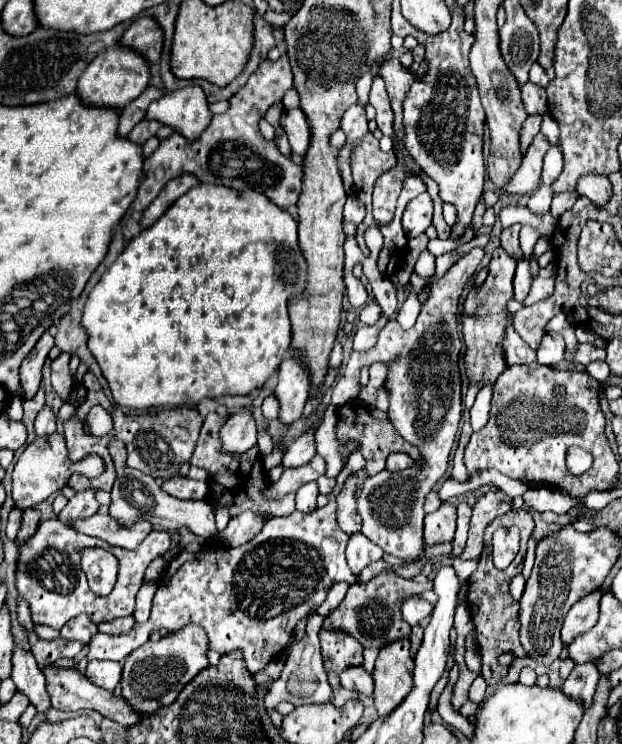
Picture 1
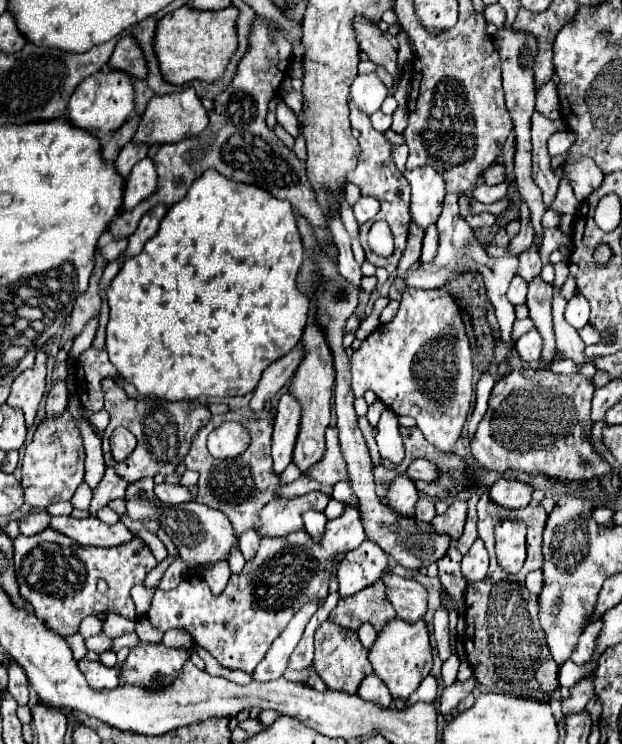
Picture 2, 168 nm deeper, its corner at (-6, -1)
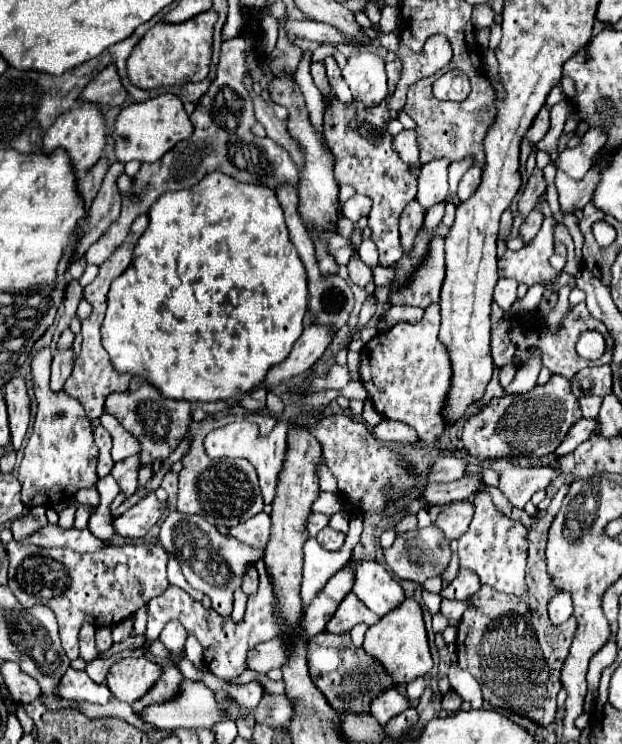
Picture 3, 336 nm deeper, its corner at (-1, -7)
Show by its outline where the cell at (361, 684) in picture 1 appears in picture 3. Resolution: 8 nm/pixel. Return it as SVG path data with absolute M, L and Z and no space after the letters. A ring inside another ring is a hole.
M388 689L374 699L372 713L374 713L374 717L378 717L380 725L386 725L386 721L390 721L390 717L396 717L398 713L406 711L408 707L410 707L410 701L406 701L406 697L398 689Z

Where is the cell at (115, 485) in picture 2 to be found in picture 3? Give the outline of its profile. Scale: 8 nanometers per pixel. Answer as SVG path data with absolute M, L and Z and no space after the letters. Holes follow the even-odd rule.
M132 455L132 457L116 463L112 469L112 477L118 481L120 489L126 493L126 497L130 497L138 487L138 471L140 471L138 455Z

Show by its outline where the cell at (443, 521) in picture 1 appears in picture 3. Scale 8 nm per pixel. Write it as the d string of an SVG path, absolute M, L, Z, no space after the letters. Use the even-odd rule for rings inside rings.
M456 501L440 511L436 527L444 531L448 541L456 541L462 533L468 531L472 515L474 515L474 505L470 501Z

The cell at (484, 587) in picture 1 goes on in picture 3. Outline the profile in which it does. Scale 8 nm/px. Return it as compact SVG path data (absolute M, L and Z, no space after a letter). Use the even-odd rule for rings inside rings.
M482 485L480 491L488 491L494 499L494 505L510 519L522 521L530 530L528 537L529 550L527 553L526 583L530 595L522 601L518 597L508 597L482 585L472 597L472 607L462 615L458 625L458 667L470 671L474 679L482 687L484 701L492 707L508 709L516 715L528 717L540 727L548 727L554 721L556 711L556 695L562 689L560 671L568 657L568 649L576 631L576 619L568 619L562 625L554 625L548 617L548 601L556 595L551 577L546 570L545 548L548 539L548 529L554 520L554 515L559 512L562 499L568 493L570 485L563 485L550 501L546 510L541 510L536 515L528 515L524 509L516 509L506 501L506 497L488 485Z

